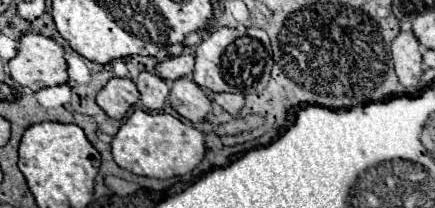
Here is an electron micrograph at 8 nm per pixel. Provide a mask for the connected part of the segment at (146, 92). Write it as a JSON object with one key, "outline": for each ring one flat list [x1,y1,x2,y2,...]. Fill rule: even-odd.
{"outline":[[142,72,136,80,136,86,140,92,140,100,148,110,164,108,168,94,170,94,170,88,162,78,158,78,152,72]]}

